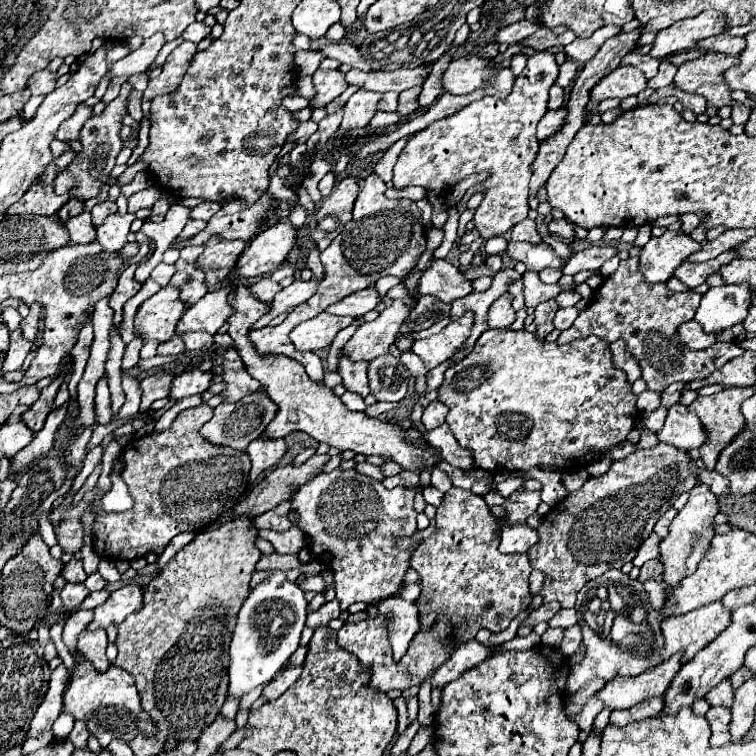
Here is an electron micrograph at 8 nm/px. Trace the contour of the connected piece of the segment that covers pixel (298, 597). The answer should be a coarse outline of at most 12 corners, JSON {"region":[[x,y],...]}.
{"region":[[283,571],[247,595],[229,695],[267,683],[299,647],[303,591]]}

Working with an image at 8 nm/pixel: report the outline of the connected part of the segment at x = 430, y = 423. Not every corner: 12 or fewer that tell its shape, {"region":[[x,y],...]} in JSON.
{"region":[[437,400],[425,407],[421,423],[427,431],[445,423],[448,407]]}

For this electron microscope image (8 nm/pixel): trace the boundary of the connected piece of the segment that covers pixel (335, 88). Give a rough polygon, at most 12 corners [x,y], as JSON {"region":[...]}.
{"region":[[317,69],[311,107],[325,107],[349,83],[345,73]]}

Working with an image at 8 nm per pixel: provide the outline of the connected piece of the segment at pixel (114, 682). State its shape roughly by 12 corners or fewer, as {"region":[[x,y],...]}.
{"region":[[111,665],[73,667],[63,711],[83,719],[107,747],[155,723],[135,679]]}

